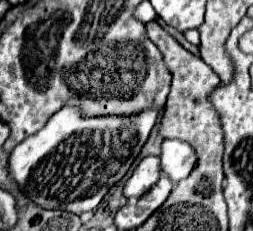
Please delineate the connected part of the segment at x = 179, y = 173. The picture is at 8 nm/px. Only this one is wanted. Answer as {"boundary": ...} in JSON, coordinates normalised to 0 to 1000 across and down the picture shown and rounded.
{"boundary":[[[656,602],[640,619],[640,740],[704,792],[711,775],[743,766],[751,740],[775,723],[775,654],[759,645],[751,619],[711,610],[711,602]]]}

